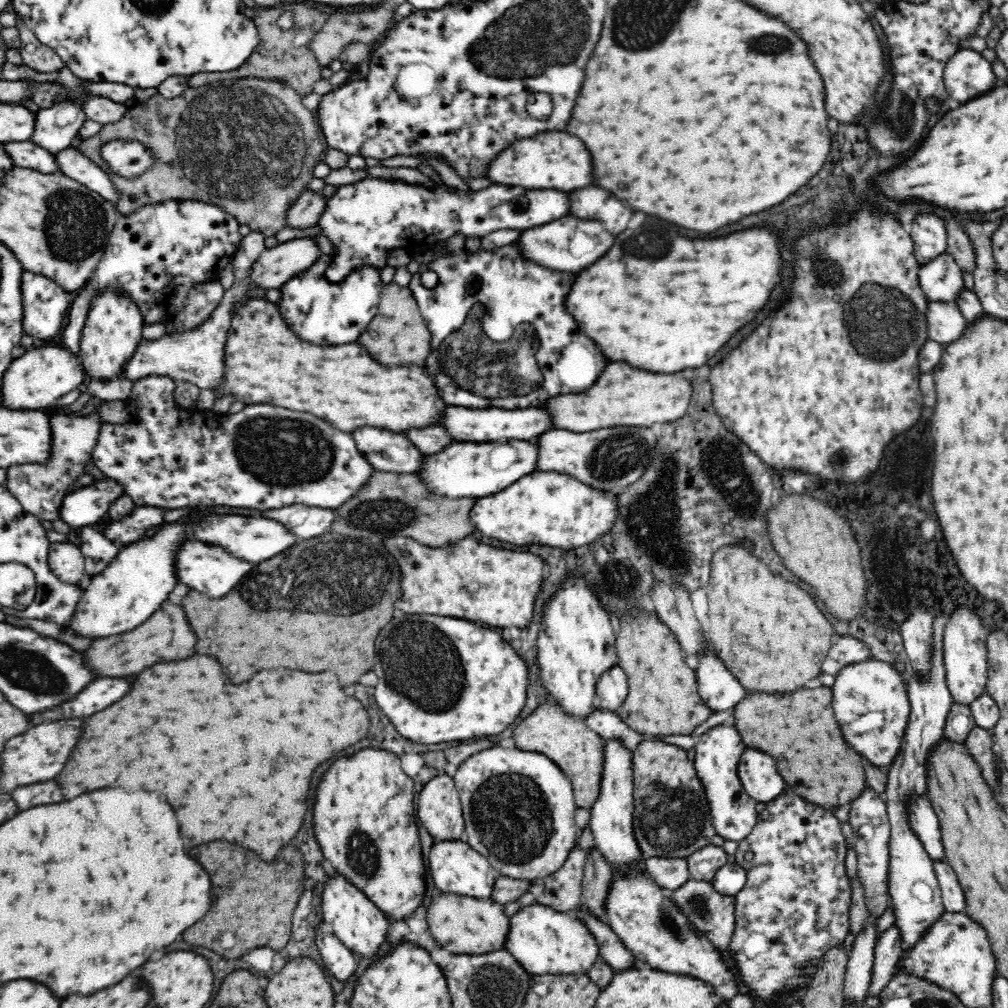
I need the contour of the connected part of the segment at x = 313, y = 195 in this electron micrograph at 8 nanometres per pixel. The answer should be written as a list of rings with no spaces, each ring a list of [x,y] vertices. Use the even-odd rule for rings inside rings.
[[[307,189],[302,192],[295,206],[289,211],[289,227],[294,229],[311,228],[319,225],[326,211],[329,199],[322,191]]]

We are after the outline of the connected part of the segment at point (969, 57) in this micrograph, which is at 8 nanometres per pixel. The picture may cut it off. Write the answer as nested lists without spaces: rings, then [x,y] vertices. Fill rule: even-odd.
[[[958,50],[946,63],[943,79],[948,96],[963,105],[999,84],[991,64],[980,52]]]

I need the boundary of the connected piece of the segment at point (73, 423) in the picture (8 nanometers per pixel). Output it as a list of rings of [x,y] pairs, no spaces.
[[[98,411],[81,414],[64,414],[50,417],[52,427],[52,458],[46,465],[21,465],[7,470],[6,488],[16,497],[16,500],[26,509],[41,520],[60,520],[60,508],[63,498],[67,495],[66,489],[79,476],[84,474],[82,469],[90,464],[93,446],[98,442],[100,430],[104,420],[100,419]]]

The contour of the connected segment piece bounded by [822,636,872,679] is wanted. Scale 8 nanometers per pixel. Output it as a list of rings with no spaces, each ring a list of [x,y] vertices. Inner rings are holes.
[[[849,636],[838,637],[834,639],[826,655],[822,674],[828,674],[836,679],[842,670],[849,668],[852,664],[862,664],[871,659],[871,650],[861,640]]]

